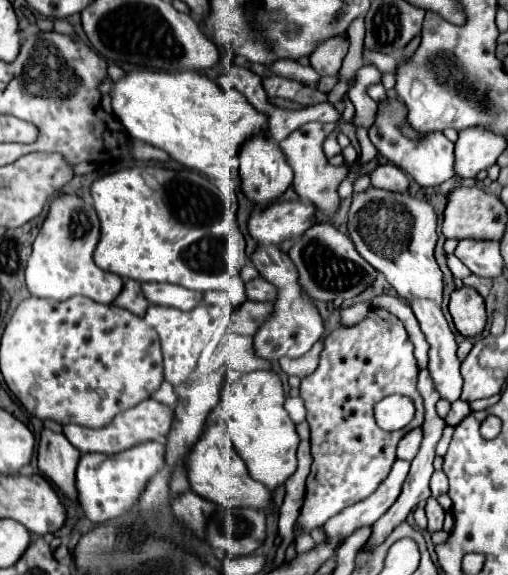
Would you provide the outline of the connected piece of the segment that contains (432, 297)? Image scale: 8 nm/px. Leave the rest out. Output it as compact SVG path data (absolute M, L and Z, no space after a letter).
M371 186L359 194L353 194L347 228L357 252L387 278L401 298L409 302L431 346L429 374L435 382L435 388L439 390L441 398L453 403L460 398L463 380L459 374L461 362L455 356L455 334L451 332L441 310L443 272L435 260L435 246L439 240L437 220L435 208L425 198L417 198L409 192L385 192Z

